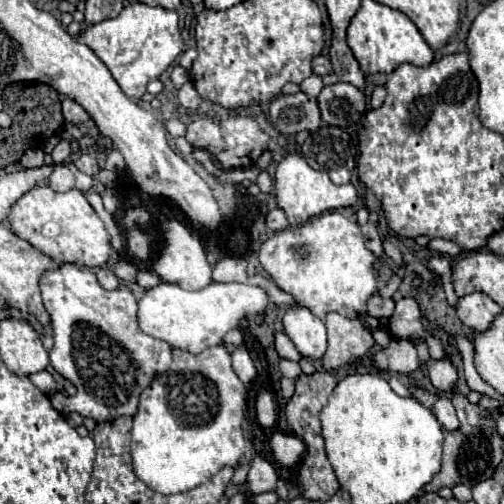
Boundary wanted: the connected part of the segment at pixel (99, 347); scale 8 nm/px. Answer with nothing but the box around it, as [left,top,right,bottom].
[40,263,172,423]

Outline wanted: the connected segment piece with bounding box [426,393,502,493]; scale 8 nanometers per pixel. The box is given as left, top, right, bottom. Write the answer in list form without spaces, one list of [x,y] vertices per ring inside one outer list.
[[[460,393],[452,395],[452,405],[456,409],[456,415],[460,419],[458,433],[446,433],[444,431],[444,455],[442,455],[442,469],[434,475],[434,481],[426,485],[426,491],[438,493],[442,487],[456,487],[456,485],[468,485],[474,487],[480,481],[486,481],[492,477],[494,469],[502,461],[502,437],[496,433],[496,421],[494,419],[482,419],[480,409],[496,409],[500,407],[498,399],[492,399],[488,395],[482,395],[478,405],[472,405],[466,397]]]

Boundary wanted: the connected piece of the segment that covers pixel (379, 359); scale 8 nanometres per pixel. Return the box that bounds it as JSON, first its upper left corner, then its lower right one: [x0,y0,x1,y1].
[374,339,420,375]

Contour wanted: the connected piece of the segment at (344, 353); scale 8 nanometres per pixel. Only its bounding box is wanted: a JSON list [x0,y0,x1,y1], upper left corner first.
[322,313,374,371]

